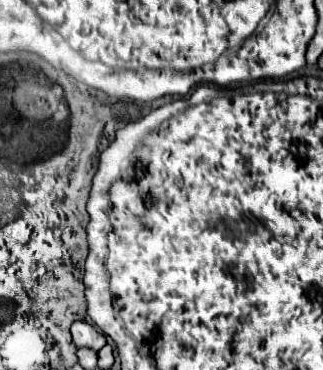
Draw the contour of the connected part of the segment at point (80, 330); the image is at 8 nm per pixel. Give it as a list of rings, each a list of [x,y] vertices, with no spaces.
[[[73,322],[73,326],[71,326],[71,334],[73,334],[73,342],[75,342],[75,346],[87,346],[87,348],[91,348],[91,350],[101,350],[105,344],[107,344],[107,340],[105,340],[105,336],[95,328],[95,326],[91,326],[89,322]]]

